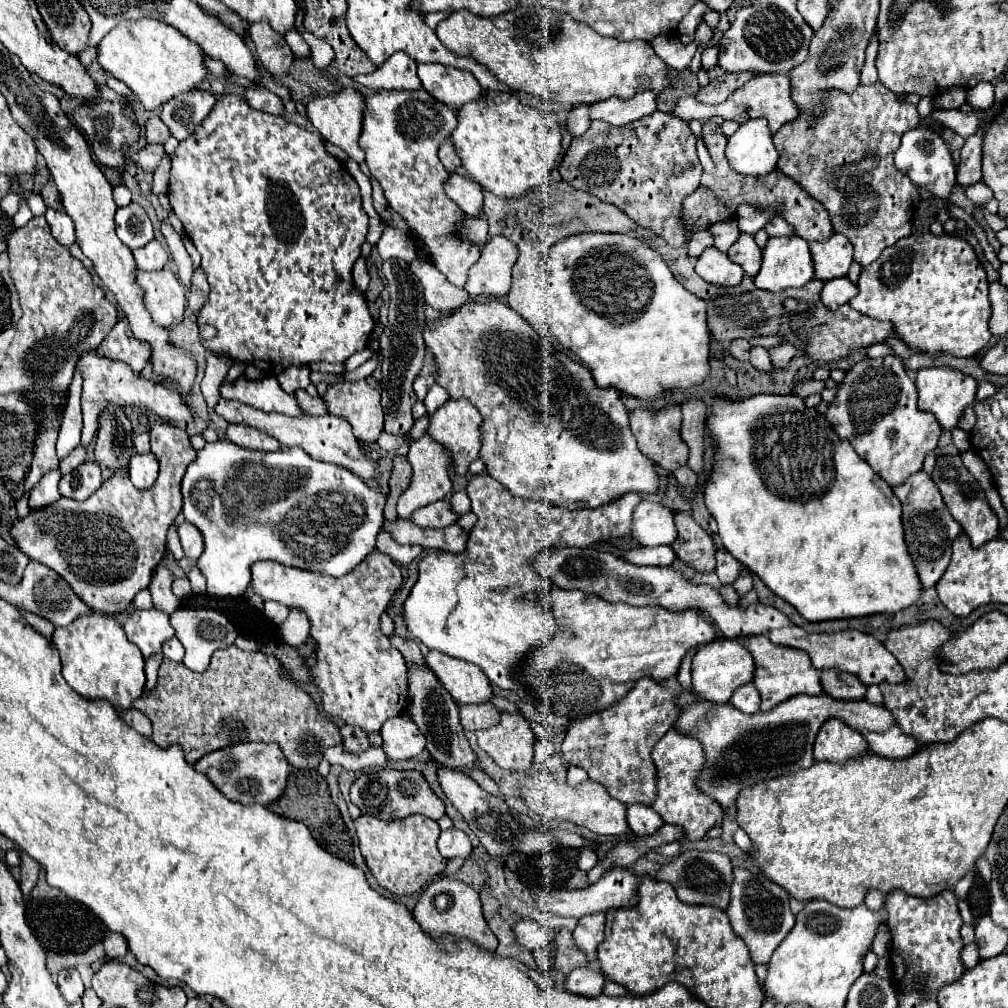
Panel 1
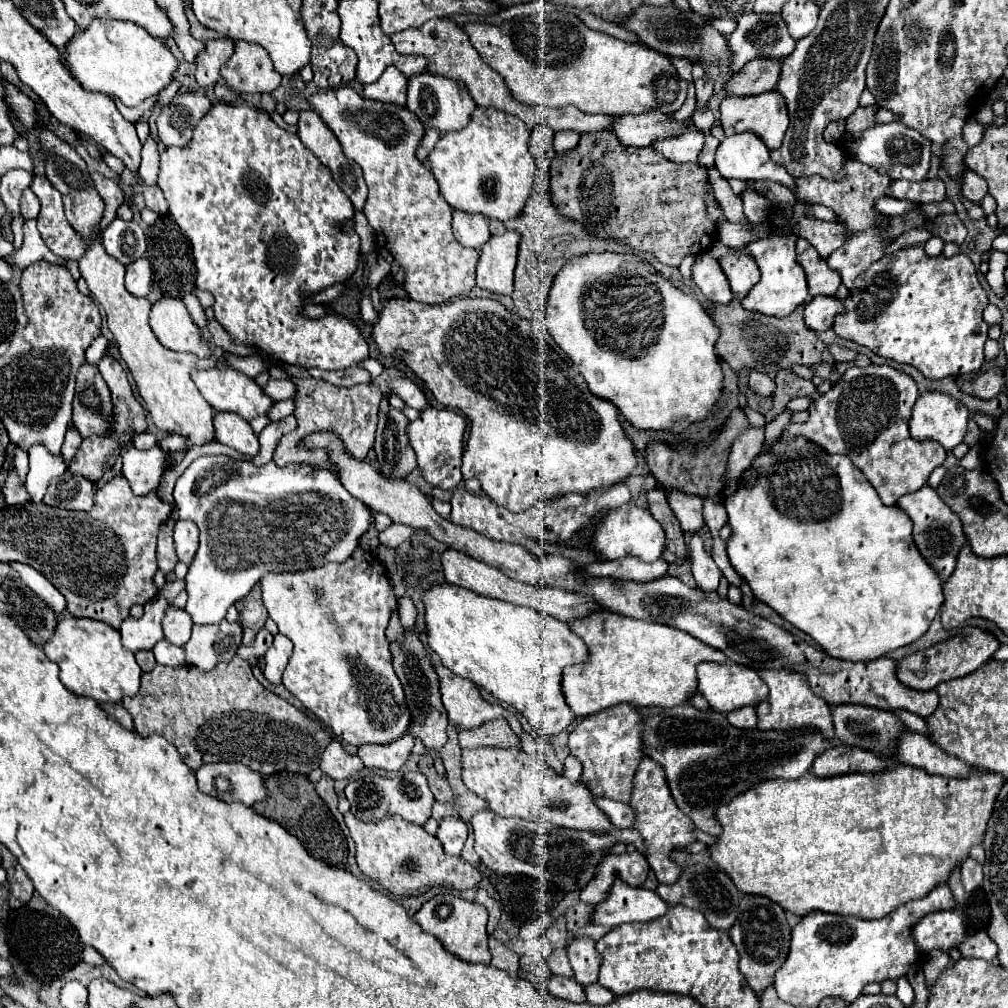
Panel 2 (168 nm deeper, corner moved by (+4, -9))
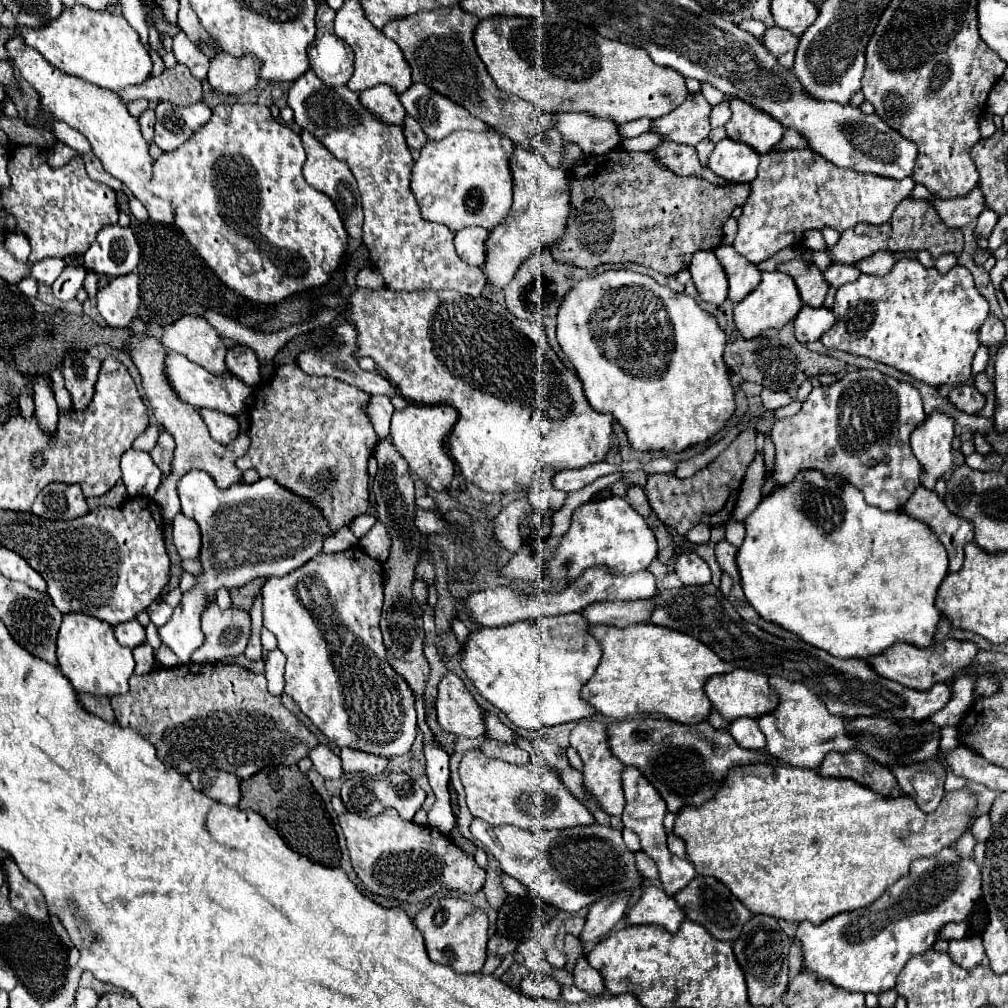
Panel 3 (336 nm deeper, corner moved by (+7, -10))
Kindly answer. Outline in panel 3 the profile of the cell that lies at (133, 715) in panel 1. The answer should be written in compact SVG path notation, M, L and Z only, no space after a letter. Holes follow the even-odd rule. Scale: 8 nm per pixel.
M77 694L77 698L79 698L79 702L83 704L83 708L89 714L95 714L95 716L103 718L105 722L115 722L115 716L113 716L113 710L111 710L111 704L109 704L109 698L107 696Z

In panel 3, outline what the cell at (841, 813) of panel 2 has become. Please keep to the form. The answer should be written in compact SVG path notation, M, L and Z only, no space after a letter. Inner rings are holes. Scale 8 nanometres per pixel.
M771 762L735 764L735 766L731 766L729 774L725 776L725 782L721 784L721 790L717 790L717 796L711 798L711 802L705 802L703 806L697 806L697 808L685 806L685 810L677 814L673 834L677 834L685 842L687 858L693 862L697 874L699 876L713 876L719 882L723 882L753 914L767 914L767 916L773 916L777 920L787 920L787 922L809 920L811 924L821 924L835 914L851 912L851 910L869 906L887 890L887 886L895 884L903 874L909 872L909 864L913 860L923 858L923 856L935 856L945 846L955 844L959 840L959 836L963 832L967 832L967 824L969 824L969 818L973 816L975 802L977 802L975 794L971 794L967 788L963 788L957 792L947 792L943 796L943 802L939 804L939 808L931 814L925 814L923 810L919 810L919 806L915 804L915 800L911 796L887 800L887 798L881 798L879 794L875 794L873 790L859 786L857 782L843 780L843 778L823 778L815 770L803 770L803 768L793 768L787 764L771 764Z

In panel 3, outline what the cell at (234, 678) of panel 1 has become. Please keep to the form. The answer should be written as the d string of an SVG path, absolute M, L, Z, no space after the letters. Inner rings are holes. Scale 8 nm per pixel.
M189 662L175 668L153 670L141 676L131 674L129 692L123 696L111 696L109 700L113 706L115 722L133 730L139 726L139 734L155 744L159 760L165 766L179 770L181 774L199 770L205 752L205 768L215 766L243 780L271 764L297 764L299 758L307 756L307 752L317 744L315 734L309 732L305 724L281 704L281 698L267 692L265 676L253 674L251 670L237 664Z

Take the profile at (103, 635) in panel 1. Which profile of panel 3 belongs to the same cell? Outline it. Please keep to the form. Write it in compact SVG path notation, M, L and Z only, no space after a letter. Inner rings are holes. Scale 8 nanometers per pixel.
M81 612L63 614L57 638L57 660L59 670L69 678L71 686L77 692L89 692L95 696L127 694L129 690L127 680L135 668L131 648L125 648L117 642L113 628L103 620L91 618Z

